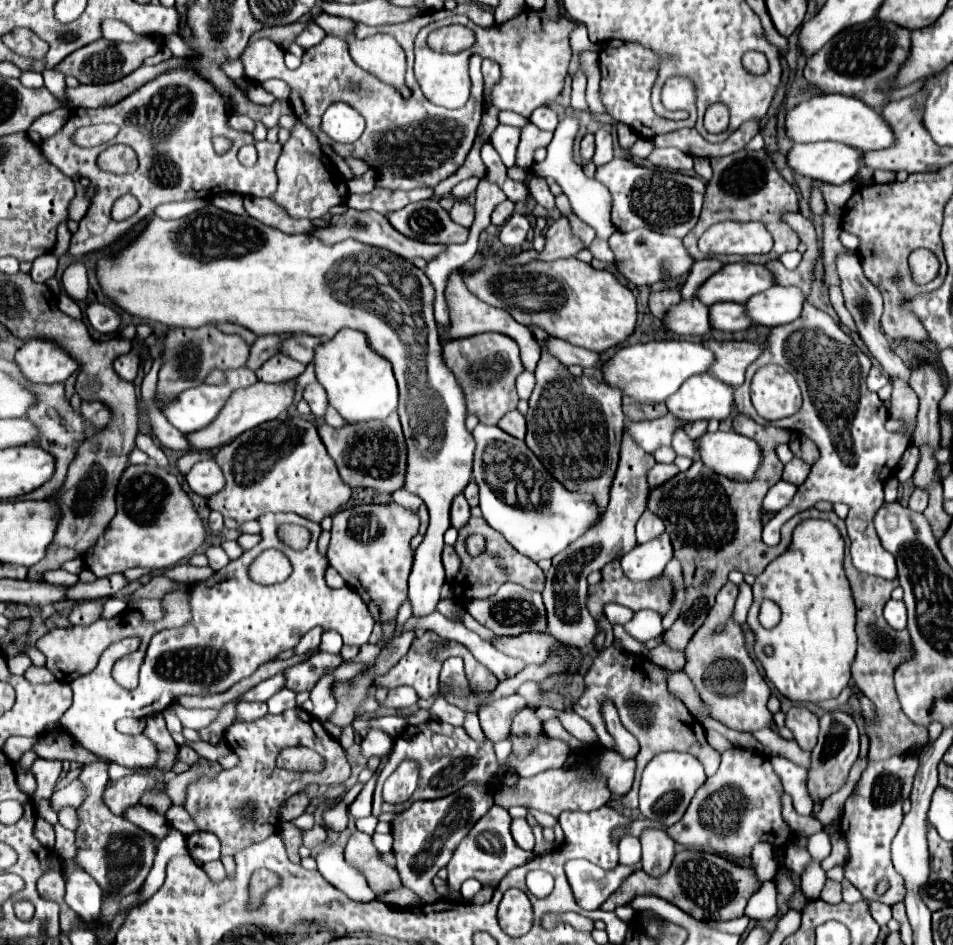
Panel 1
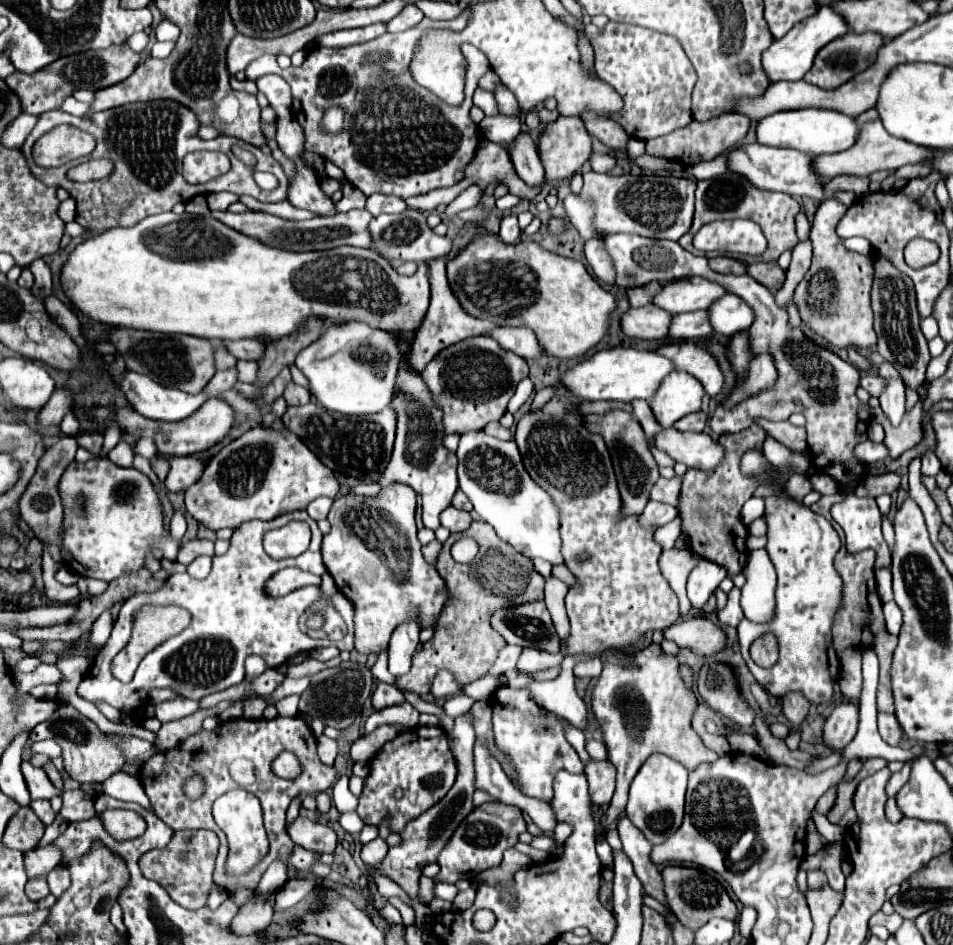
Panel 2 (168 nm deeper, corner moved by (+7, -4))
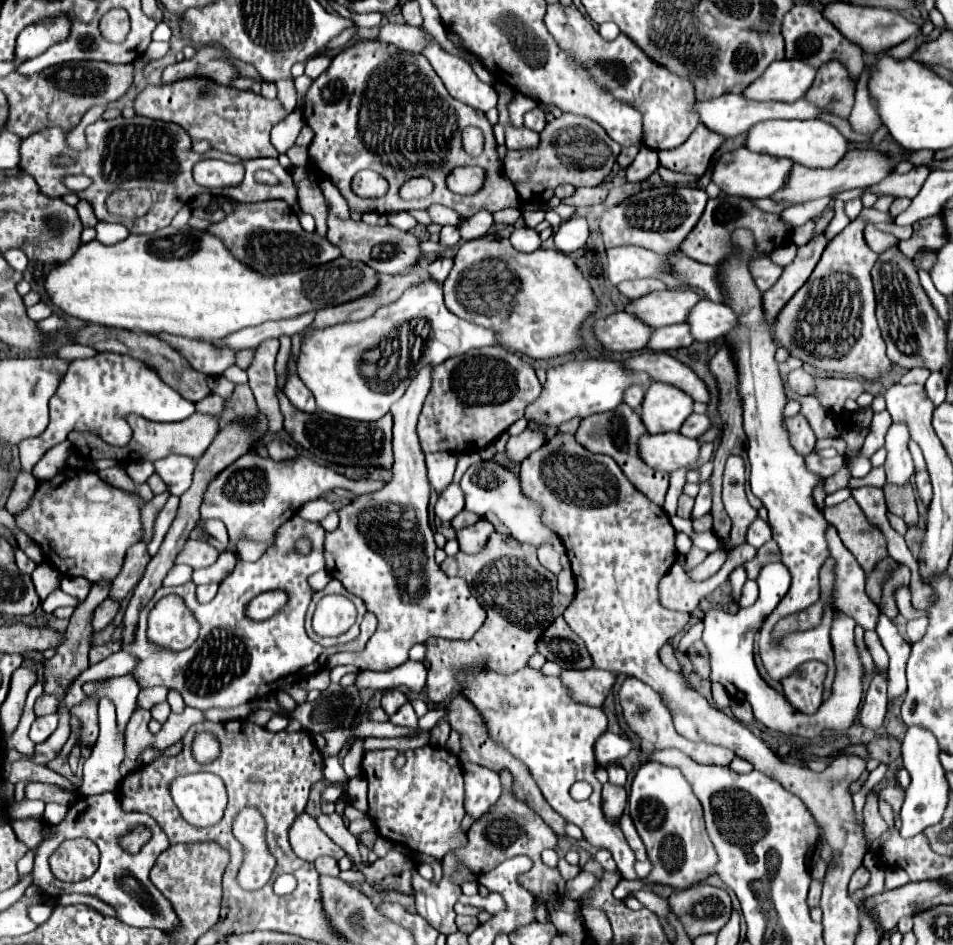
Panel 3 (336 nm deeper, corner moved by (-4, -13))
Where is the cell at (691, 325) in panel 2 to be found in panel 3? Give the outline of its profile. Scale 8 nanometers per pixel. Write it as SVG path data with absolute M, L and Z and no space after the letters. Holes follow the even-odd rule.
M678 323L678 325L668 325L668 327L660 327L654 331L648 349L652 351L670 351L670 349L682 349L682 347L690 347L696 339L692 337L690 329L686 323Z

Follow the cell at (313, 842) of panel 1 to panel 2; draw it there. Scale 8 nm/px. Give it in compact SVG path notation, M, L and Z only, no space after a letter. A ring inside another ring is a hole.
M299 815L287 829L291 840L307 850L317 850L321 854L335 852L337 836L329 826L311 822L309 818Z

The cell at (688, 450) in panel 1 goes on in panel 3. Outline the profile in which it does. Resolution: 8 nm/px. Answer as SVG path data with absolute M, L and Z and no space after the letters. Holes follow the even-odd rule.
M630 387L628 391L626 391L626 397L624 397L624 401L626 401L626 405L630 405L632 409L640 409L640 403L644 401L644 391L640 389L640 387Z

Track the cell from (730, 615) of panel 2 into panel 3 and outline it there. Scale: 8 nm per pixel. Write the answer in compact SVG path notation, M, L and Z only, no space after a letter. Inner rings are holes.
M746 581L744 589L742 589L742 599L740 599L740 609L746 609L750 605L754 605L754 601L758 599L758 585L756 581Z

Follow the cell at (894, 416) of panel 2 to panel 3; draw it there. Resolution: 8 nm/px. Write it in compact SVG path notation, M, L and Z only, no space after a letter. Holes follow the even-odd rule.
M892 423L892 427L888 429L886 435L886 479L890 483L902 485L906 481L912 479L914 475L914 463L912 463L912 455L908 451L908 443L910 443L910 431L906 423Z

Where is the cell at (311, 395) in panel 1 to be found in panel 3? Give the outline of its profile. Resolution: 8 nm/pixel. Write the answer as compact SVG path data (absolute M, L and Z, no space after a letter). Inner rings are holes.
M290 375L286 385L284 385L284 395L290 399L290 403L304 411L304 413L314 413L316 411L316 401L312 397L312 391L300 381L298 375Z

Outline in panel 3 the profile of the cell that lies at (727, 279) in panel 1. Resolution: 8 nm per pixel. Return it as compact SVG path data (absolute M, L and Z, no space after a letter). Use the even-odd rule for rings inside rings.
M666 289L648 293L638 301L632 301L626 311L634 313L646 325L658 329L664 325L684 323L688 319L690 309L702 301L702 295L694 289Z

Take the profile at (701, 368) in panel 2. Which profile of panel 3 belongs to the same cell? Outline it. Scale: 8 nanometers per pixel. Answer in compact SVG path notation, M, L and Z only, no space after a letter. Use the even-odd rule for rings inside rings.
M646 351L642 355L630 357L628 361L624 361L624 365L628 365L628 369L632 369L632 371L634 369L646 371L656 381L676 385L678 389L686 391L694 401L700 401L700 403L710 401L710 391L708 391L706 383L688 365L684 365L682 361L678 361L676 357L672 357L668 353Z

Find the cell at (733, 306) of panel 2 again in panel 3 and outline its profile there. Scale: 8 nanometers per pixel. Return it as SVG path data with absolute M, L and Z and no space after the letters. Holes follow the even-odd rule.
M702 299L690 311L686 323L696 341L716 341L724 339L738 325L738 315L724 303Z

